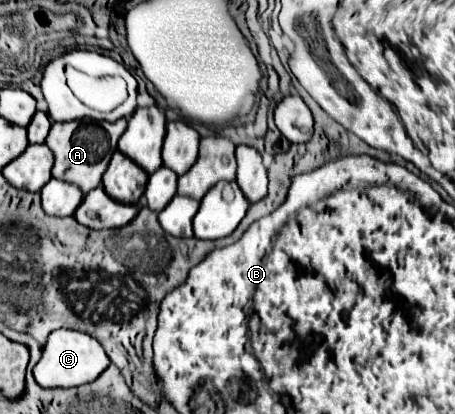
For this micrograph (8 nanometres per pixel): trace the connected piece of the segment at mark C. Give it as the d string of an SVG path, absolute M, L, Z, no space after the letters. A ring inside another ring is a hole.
M58 329L50 333L42 351L42 359L34 367L34 377L42 387L50 387L50 389L78 387L78 385L94 381L108 365L110 365L110 359L96 339L76 329Z

